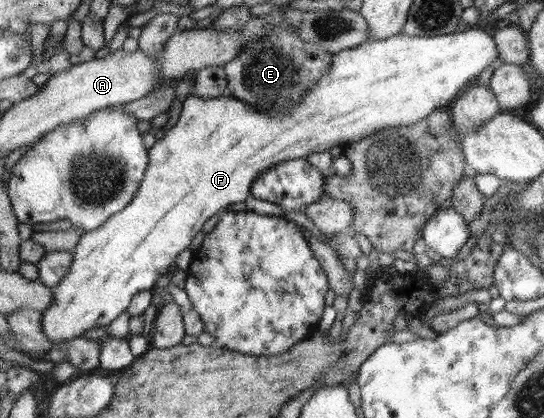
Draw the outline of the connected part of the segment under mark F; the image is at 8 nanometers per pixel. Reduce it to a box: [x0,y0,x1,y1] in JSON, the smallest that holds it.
[41,26,502,347]

